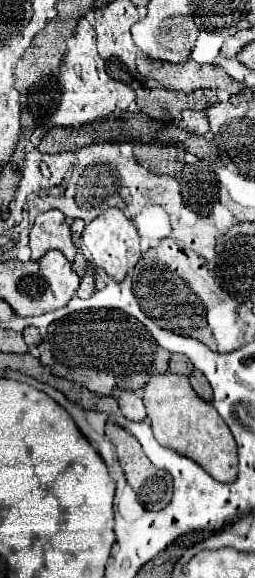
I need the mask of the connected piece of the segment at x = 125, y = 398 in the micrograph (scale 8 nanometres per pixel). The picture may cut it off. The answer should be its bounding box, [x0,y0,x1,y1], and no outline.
[118,391,146,421]

